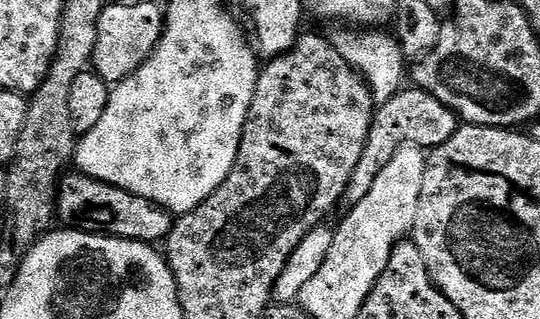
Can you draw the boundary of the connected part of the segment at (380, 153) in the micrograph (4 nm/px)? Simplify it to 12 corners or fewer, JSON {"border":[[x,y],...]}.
{"border":[[402,91],[373,112],[338,204],[352,211],[404,148],[458,129],[433,95]]}

